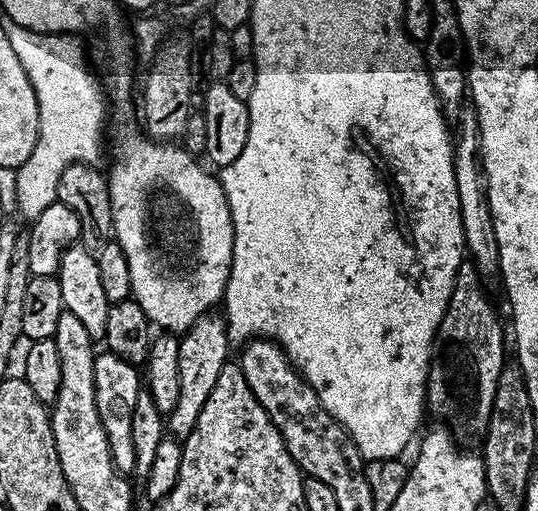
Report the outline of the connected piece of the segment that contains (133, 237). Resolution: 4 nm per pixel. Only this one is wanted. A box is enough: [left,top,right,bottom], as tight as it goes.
[107,128,233,334]

